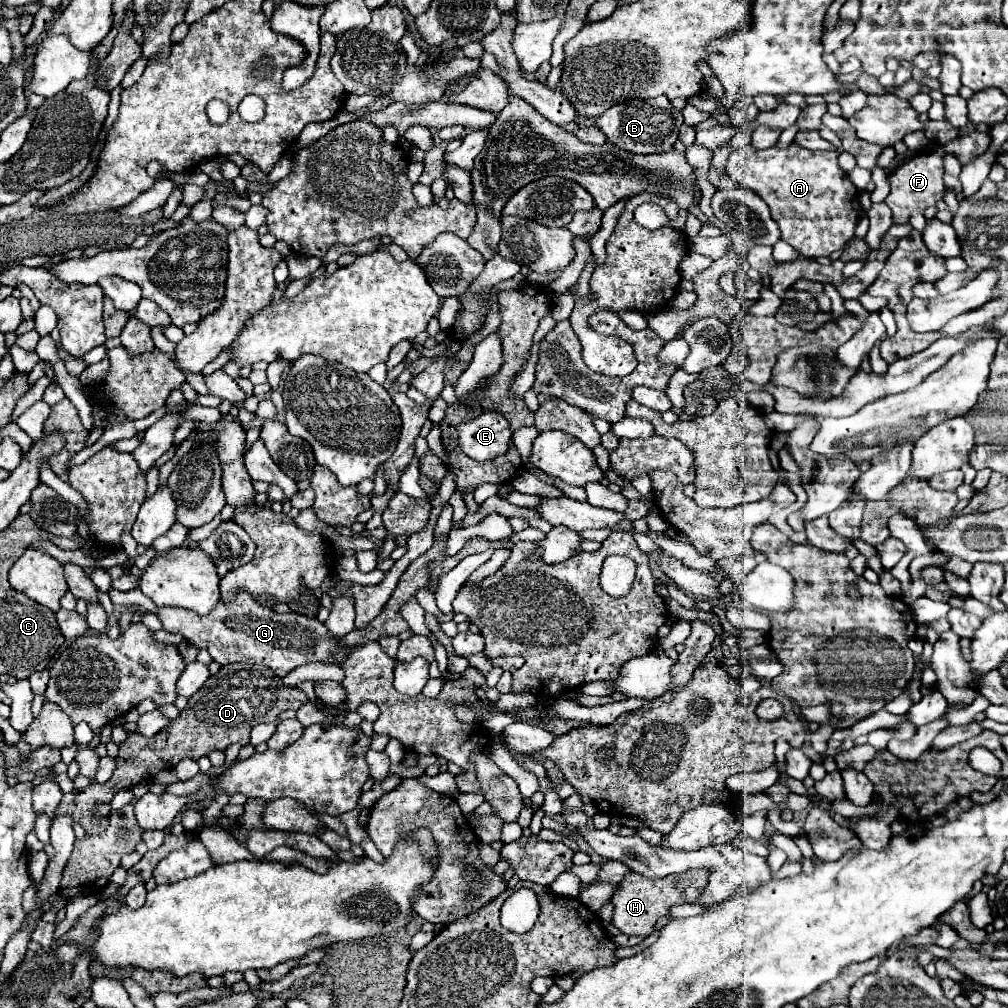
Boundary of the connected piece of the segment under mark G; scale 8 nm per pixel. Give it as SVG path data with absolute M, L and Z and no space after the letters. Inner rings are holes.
M238 592L232 604L224 604L220 600L208 616L198 616L184 608L156 608L156 616L160 618L164 630L180 634L192 644L202 638L202 650L208 650L214 662L262 664L280 678L290 674L296 666L308 662L336 662L332 652L340 642L328 634L326 626L318 622L318 618L308 618L302 614L278 614L272 608L254 604L246 592Z

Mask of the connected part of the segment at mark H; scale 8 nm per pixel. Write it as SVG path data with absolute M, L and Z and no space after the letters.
M694 868L676 876L664 876L656 880L648 880L640 876L638 872L628 872L628 880L620 884L620 888L612 896L612 906L614 906L614 916L612 924L628 934L628 936L650 936L654 932L654 926L660 918L670 916L670 908L684 904L684 902L696 902L700 900L704 888L708 886L708 868Z

